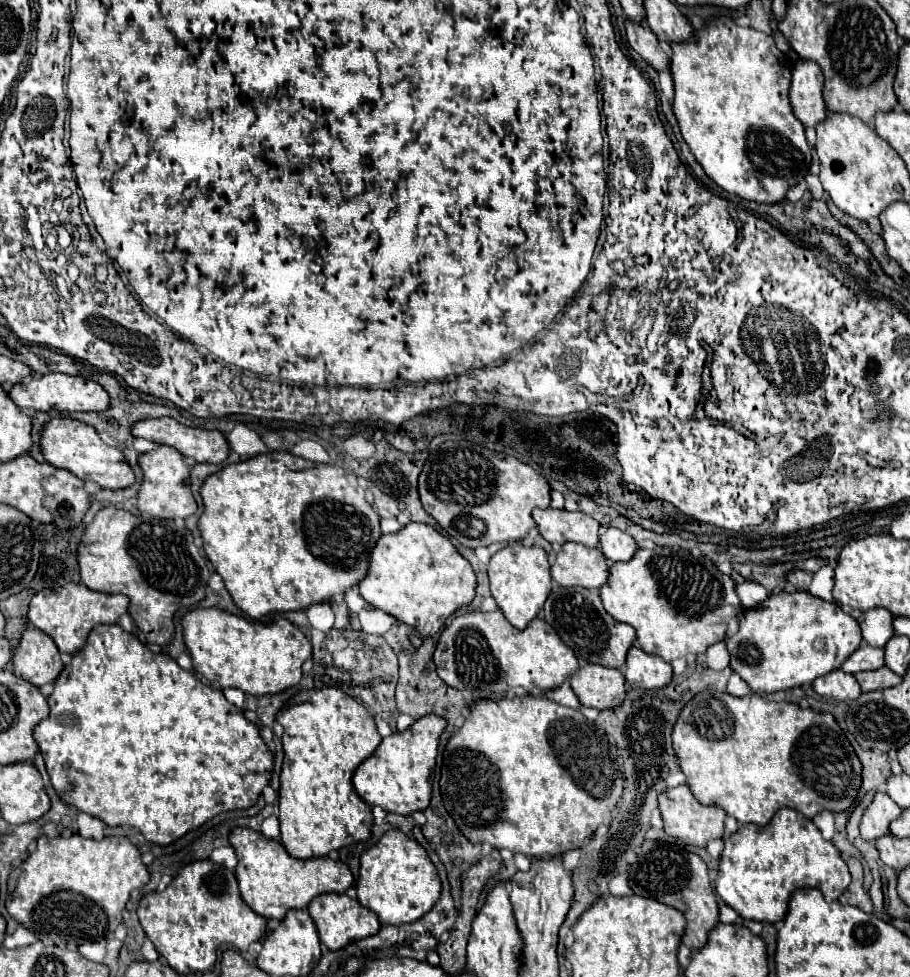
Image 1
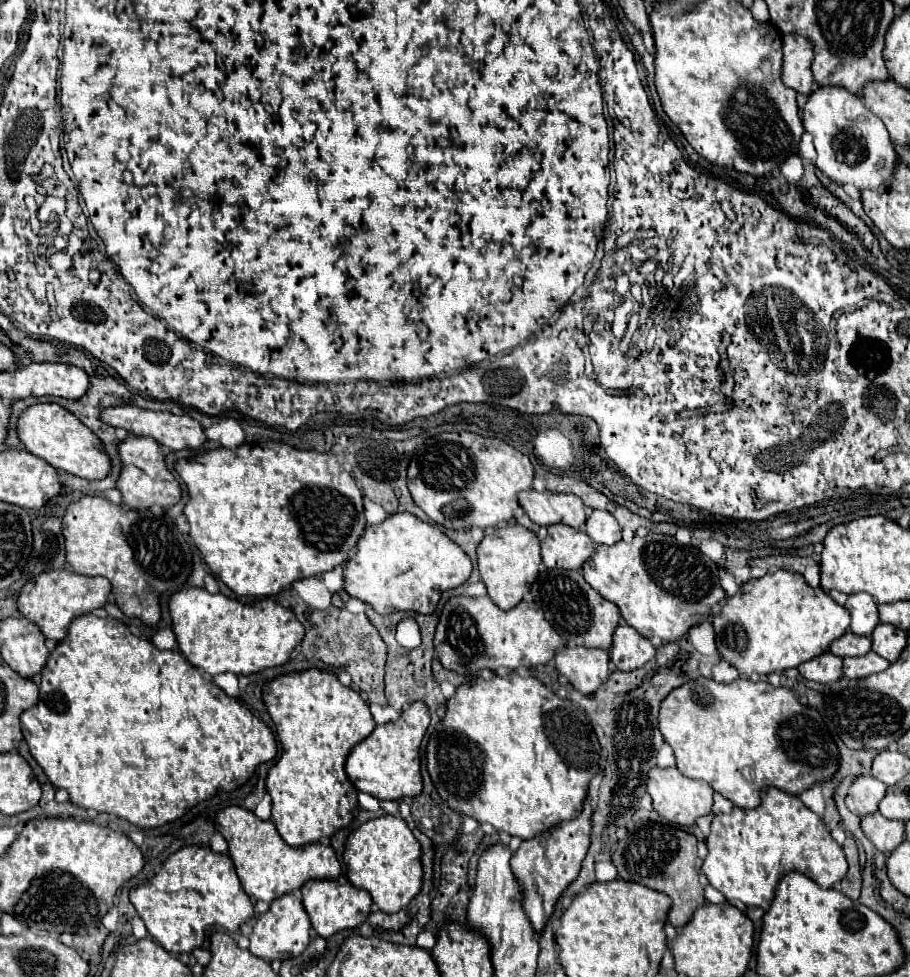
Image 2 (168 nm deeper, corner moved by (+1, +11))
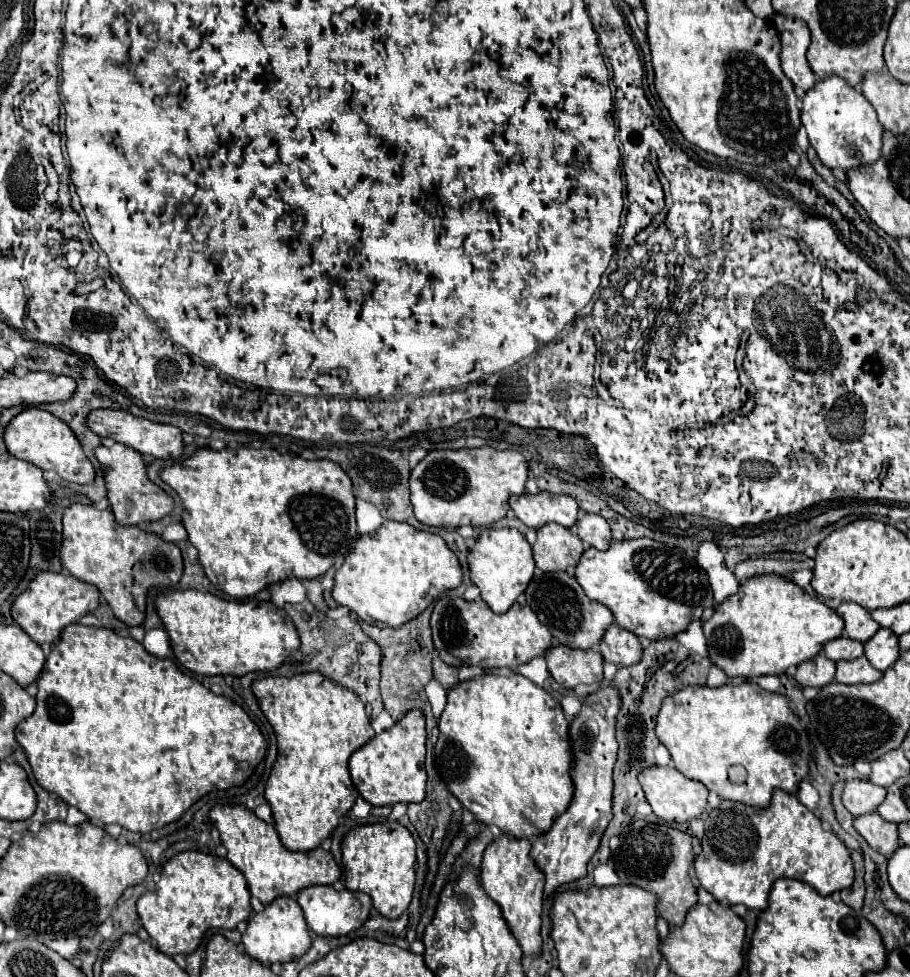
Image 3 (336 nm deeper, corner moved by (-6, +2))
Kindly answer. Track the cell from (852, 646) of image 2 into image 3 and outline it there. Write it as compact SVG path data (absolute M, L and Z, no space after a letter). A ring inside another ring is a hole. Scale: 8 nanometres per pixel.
M839 636L837 640L831 640L823 646L823 654L837 662L837 660L853 660L863 656L863 644L857 640L851 640L847 636Z

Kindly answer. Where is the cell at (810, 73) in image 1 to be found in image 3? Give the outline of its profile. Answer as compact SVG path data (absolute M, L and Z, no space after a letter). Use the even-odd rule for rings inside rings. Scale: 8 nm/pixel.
M773 14L771 18L779 40L781 40L781 68L785 72L785 76L799 88L809 90L813 88L813 84L817 82L805 52L809 48L809 28L803 20L797 18L789 18L789 16L781 16L781 14Z

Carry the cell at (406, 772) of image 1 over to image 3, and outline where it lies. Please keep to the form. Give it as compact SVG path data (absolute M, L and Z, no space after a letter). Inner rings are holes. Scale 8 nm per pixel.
M411 710L393 728L377 734L363 748L353 752L349 772L359 794L373 806L393 806L397 802L421 802L425 798L425 716Z

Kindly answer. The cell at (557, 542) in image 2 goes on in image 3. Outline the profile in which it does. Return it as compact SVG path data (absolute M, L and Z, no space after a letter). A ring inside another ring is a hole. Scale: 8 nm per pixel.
M545 524L537 528L533 558L535 558L535 566L543 572L573 570L583 550L585 548L579 536L561 524Z

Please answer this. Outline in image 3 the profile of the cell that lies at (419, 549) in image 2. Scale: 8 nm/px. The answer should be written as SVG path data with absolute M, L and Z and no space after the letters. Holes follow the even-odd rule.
M383 522L383 526L377 528L375 532L357 538L343 566L335 572L333 580L335 586L331 590L331 596L339 606L349 608L359 616L359 620L367 624L387 628L387 626L401 626L413 620L415 616L419 616L441 592L457 588L463 580L463 574L457 556L447 548L441 536L425 530L417 530L401 522Z

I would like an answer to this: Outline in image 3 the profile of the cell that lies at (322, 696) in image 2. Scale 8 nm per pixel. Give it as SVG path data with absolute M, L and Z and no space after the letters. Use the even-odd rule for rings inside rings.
M303 672L291 678L257 678L253 680L251 690L277 736L277 760L265 784L265 798L273 812L275 830L289 850L313 850L321 844L323 838L331 836L333 828L339 824L339 818L353 808L359 796L357 788L351 782L347 762L355 750L359 750L375 736L369 724L369 716L365 714L365 704L357 698L357 694L333 684L333 680L317 672Z

